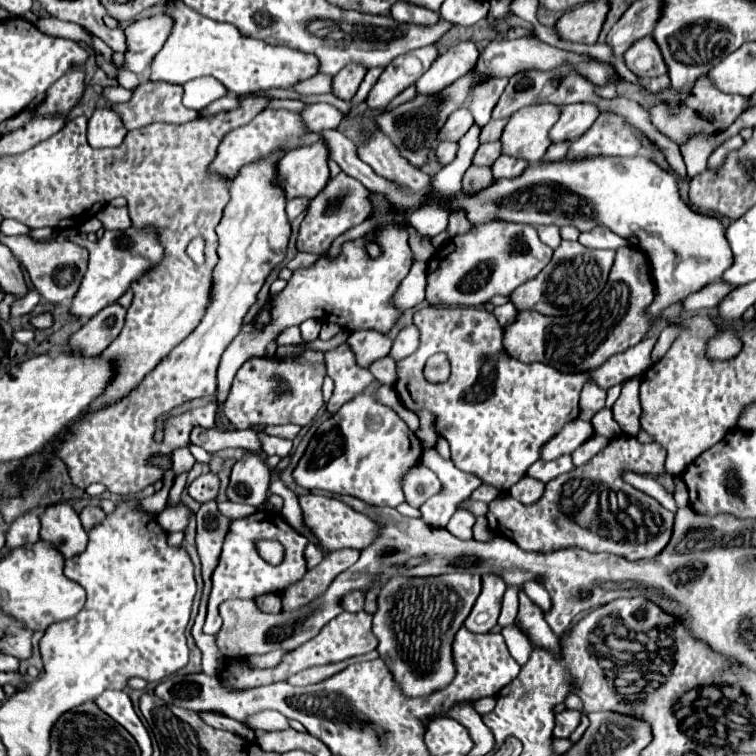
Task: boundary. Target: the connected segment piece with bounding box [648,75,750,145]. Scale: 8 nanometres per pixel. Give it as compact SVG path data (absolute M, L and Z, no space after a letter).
M705 75L699 77L696 83L698 85L694 87L694 91L678 107L670 107L666 103L660 103L660 105L654 105L648 109L652 125L662 135L666 135L670 141L674 141L676 145L688 143L688 139L694 135L712 137L720 131L726 131L740 117L740 113L750 107L750 97L720 93L710 85L710 80Z

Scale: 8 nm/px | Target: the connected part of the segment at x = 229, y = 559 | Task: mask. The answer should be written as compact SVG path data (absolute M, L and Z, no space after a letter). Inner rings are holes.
M256 511L250 517L232 521L230 529L224 537L220 563L212 575L212 593L210 593L210 601L208 601L208 617L206 617L204 633L216 635L220 631L220 627L222 627L222 617L218 613L220 603L224 603L228 599L252 599L252 601L256 601L260 595L266 595L266 593L280 595L290 585L298 583L308 571L306 559L304 559L306 545L308 545L308 539L302 537L280 515L276 515L272 511ZM260 539L274 539L274 541L282 543L284 559L280 565L270 565L260 557L260 553L256 549L256 543Z

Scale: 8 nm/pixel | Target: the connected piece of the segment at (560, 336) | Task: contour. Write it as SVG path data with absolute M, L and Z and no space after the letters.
M638 247L616 249L604 291L584 311L568 317L546 317L536 311L520 311L516 321L504 329L504 349L522 363L546 363L564 373L590 373L606 359L644 339L652 317L644 311L654 299L654 281L648 255Z

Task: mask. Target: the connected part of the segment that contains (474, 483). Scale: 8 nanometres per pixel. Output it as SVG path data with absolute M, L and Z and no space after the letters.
M432 447L422 455L422 463L432 469L438 479L442 481L442 491L428 499L420 509L422 509L422 519L428 525L436 527L446 527L450 515L456 511L458 503L464 501L472 489L476 489L480 483L474 475L468 475L460 469L456 469L450 461L442 459L438 451Z

